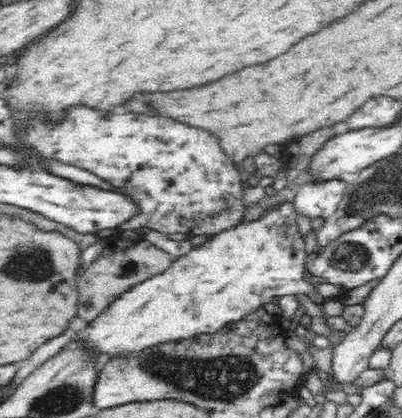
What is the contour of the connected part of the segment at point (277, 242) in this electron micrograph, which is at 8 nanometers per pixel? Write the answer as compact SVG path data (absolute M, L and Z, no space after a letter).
M287 202L279 206L277 210L267 212L257 221L241 220L231 229L218 234L216 240L210 244L193 248L186 255L175 258L173 264L165 272L119 295L117 300L113 300L95 320L89 322L89 326L75 334L77 341L74 345L80 344L80 348L84 350L88 358L86 362L97 364L101 360L131 358L153 346L191 340L205 334L217 334L229 324L239 323L243 318L259 311L263 305L271 303L275 296L305 294L314 303L321 305L326 299L305 280L306 244L299 237L296 216L291 209L291 203Z

